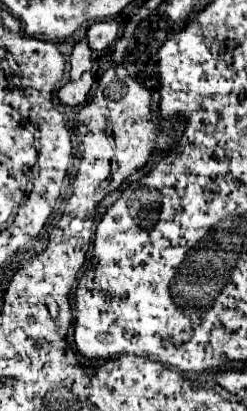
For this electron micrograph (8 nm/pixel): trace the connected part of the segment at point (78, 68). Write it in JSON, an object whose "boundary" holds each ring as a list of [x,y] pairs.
{"boundary":[[[81,40],[75,44],[71,56],[71,80],[79,80],[87,70],[91,70],[91,48],[87,40]]]}

